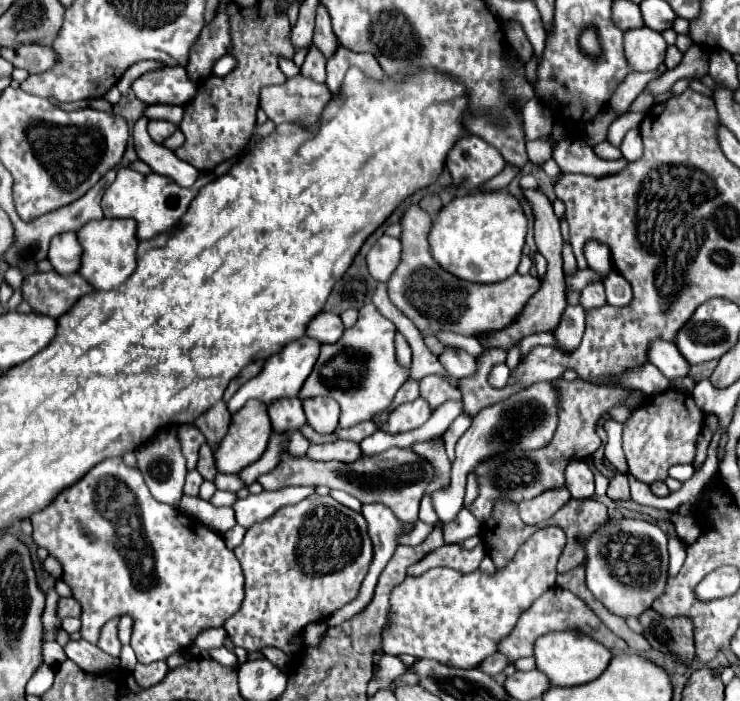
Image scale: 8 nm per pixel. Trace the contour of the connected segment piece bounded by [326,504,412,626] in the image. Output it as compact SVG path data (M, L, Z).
M364 504L364 506L362 506L362 514L364 514L364 518L366 518L366 522L368 522L368 532L370 532L370 538L372 538L372 542L374 542L374 560L372 560L372 564L370 564L368 574L366 574L366 578L364 578L364 582L362 582L362 588L360 588L358 596L356 596L348 606L344 606L344 608L340 608L336 614L332 614L332 616L326 620L328 626L346 622L348 618L352 618L354 614L358 614L358 612L372 600L374 586L376 586L376 582L378 582L378 578L382 570L384 570L384 566L386 566L388 560L392 558L394 550L398 548L398 538L404 536L404 534L408 534L408 532L412 530L412 526L404 526L400 520L396 520L396 516L392 514L392 510L388 510L388 506L384 506L384 504Z

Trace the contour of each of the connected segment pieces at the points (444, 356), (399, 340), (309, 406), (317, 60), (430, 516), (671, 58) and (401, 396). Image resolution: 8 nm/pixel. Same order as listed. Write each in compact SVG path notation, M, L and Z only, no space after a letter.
M444 348L444 352L438 356L440 364L452 378L464 378L476 370L476 360L468 352L460 348Z
M396 332L396 356L398 356L398 362L402 364L402 366L410 366L410 356L412 356L412 352L410 352L410 346L408 346L408 342L406 342L406 338L400 334L400 332Z
M314 396L302 400L304 414L308 418L308 424L320 432L320 434L332 434L332 430L338 426L340 406L328 398L328 396Z
M312 46L312 50L308 52L302 68L300 68L300 74L312 78L314 82L326 82L326 60L324 56Z
M425 494L420 503L419 520L427 524L435 524L439 520L432 505L432 499L429 494Z
M668 46L668 50L666 50L666 60L664 60L666 68L672 70L672 68L676 68L680 62L682 62L682 52L680 52L676 46Z
M406 380L406 382L402 384L402 388L398 390L398 394L396 394L396 398L394 398L394 404L390 406L390 412L392 412L396 406L404 404L404 402L412 402L412 400L416 400L418 396L420 396L418 382L416 382L416 380Z

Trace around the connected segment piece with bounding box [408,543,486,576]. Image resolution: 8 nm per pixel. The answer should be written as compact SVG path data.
M482 543L472 550L466 550L459 544L444 544L432 551L432 554L426 554L418 564L412 564L408 568L408 576L420 576L426 570L436 568L436 566L448 566L448 568L468 574L480 566L484 556L486 556L486 550Z

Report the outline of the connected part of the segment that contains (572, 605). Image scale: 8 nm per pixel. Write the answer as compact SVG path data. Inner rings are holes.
M554 586L548 592L544 592L528 610L524 610L524 614L520 614L520 618L518 618L512 634L508 634L508 638L500 640L498 652L504 654L510 660L510 664L514 664L522 656L532 656L534 640L538 636L544 636L548 632L558 632L558 630L580 630L582 634L588 634L590 638L594 638L596 642L600 642L602 646L606 646L610 652L624 652L624 650L628 650L626 640L622 640L612 630L608 630L600 622L600 618L580 598L576 598L568 590L562 590L562 588Z

